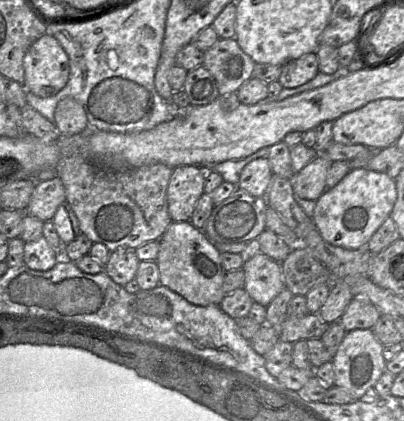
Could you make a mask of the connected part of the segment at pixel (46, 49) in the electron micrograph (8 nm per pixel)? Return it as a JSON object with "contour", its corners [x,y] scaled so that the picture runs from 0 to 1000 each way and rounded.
{"contour":[[[111,78],[74,107],[57,157],[64,211],[101,233],[139,226],[171,190],[171,135],[124,78]]]}

